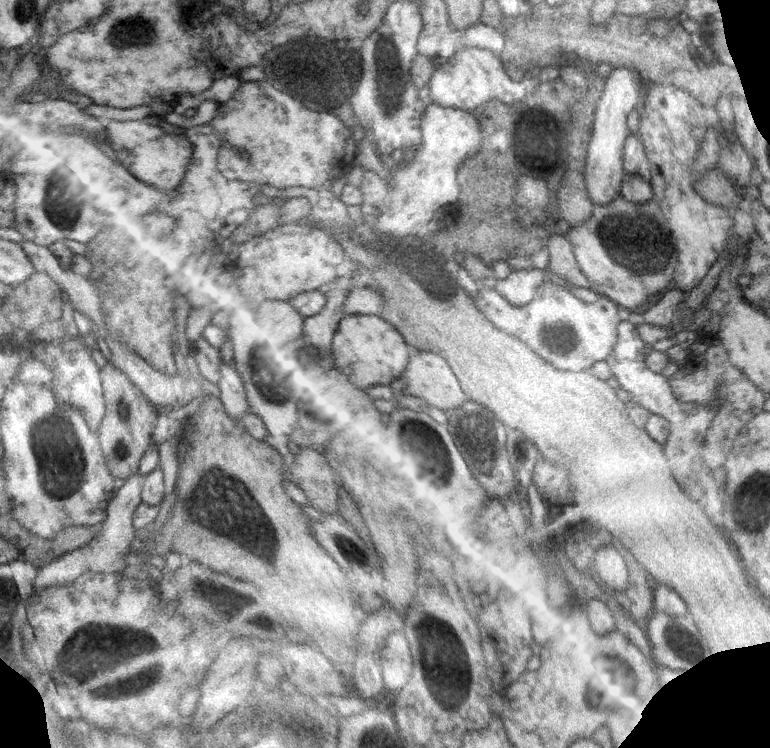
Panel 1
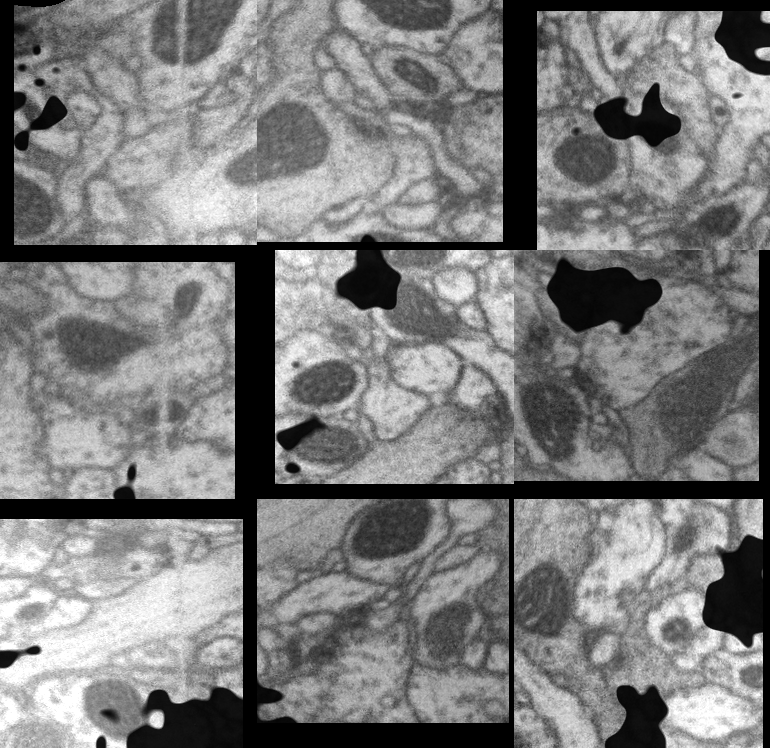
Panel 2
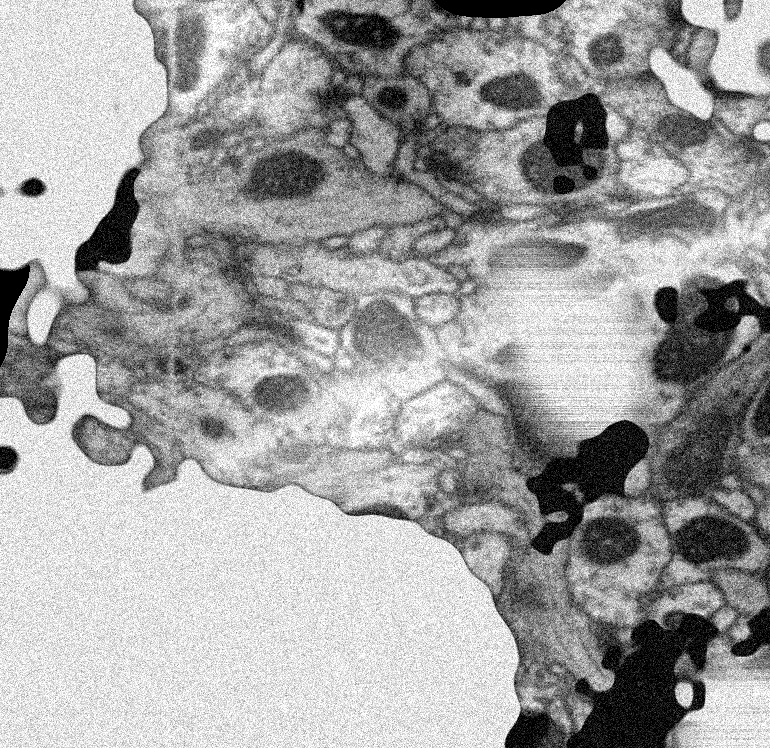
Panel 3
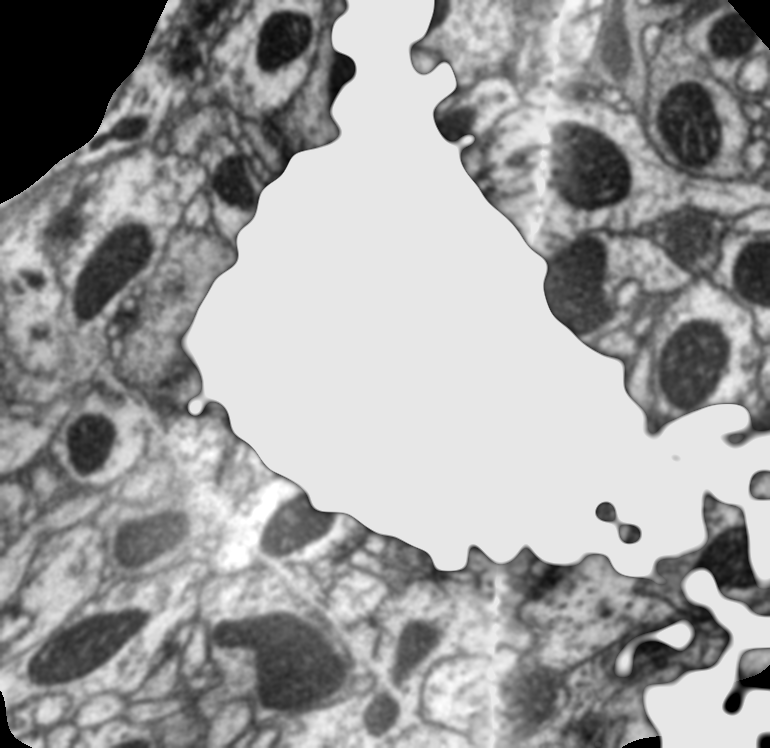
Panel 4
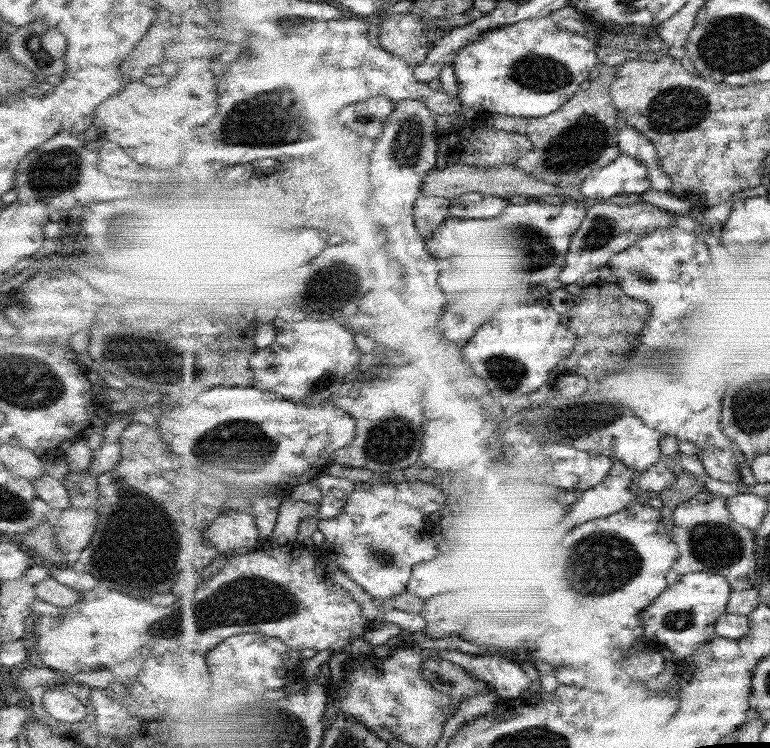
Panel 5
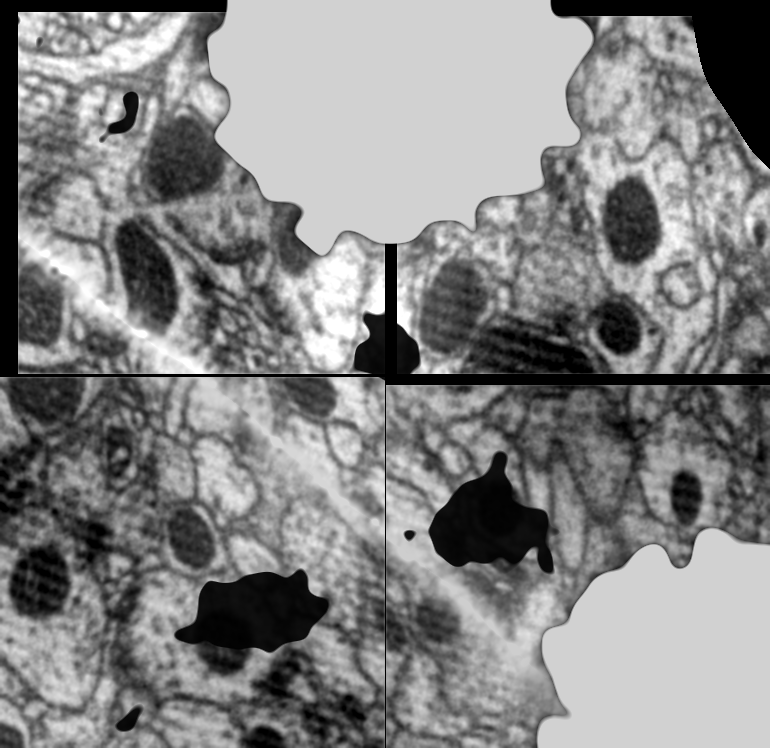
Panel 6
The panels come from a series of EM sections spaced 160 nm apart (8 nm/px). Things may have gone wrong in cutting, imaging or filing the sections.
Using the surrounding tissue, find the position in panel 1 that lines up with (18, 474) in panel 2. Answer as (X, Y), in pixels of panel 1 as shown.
(557, 698)

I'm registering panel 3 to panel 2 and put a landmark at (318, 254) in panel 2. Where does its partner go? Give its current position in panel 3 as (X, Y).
(292, 282)

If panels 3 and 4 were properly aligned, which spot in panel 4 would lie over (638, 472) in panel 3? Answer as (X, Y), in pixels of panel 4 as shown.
(659, 274)

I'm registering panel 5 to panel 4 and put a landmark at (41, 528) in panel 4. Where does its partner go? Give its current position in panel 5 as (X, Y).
(46, 263)

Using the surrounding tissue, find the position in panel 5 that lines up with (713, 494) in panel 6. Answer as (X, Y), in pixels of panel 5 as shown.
(557, 54)

